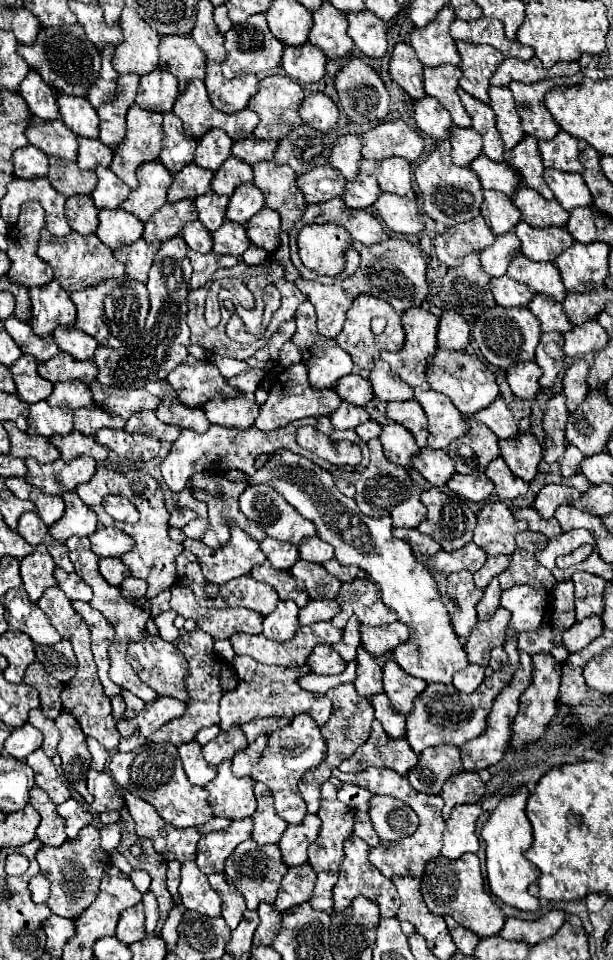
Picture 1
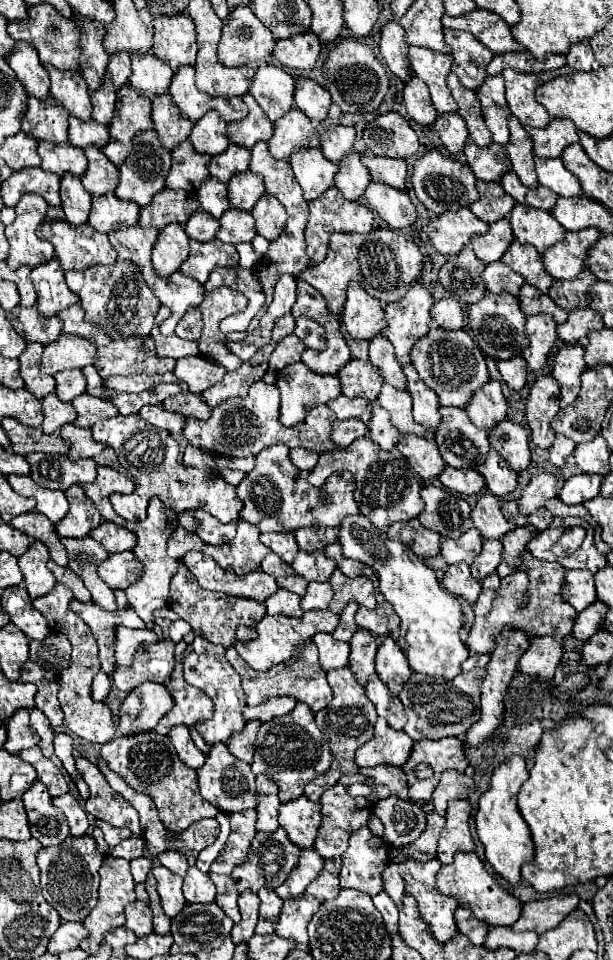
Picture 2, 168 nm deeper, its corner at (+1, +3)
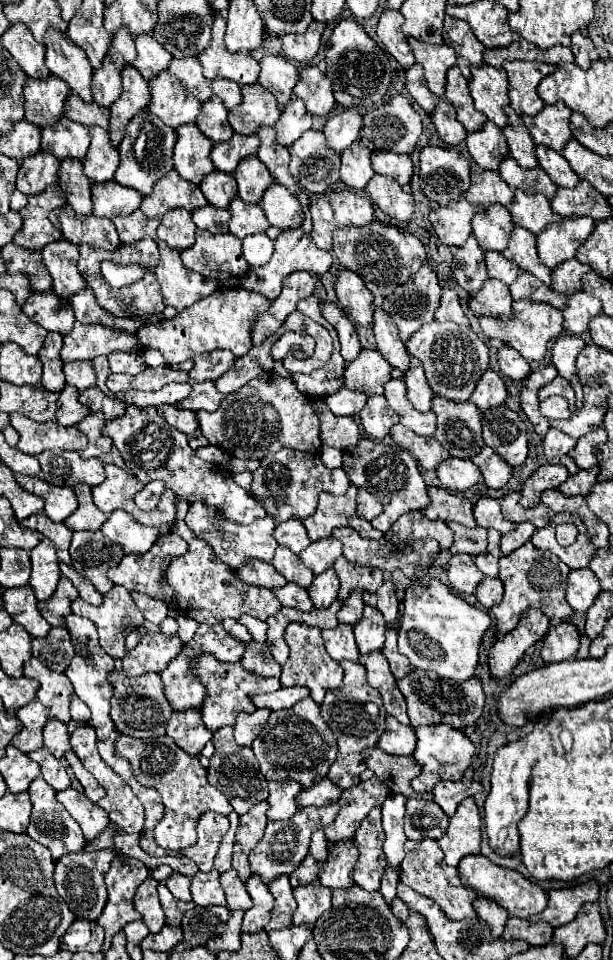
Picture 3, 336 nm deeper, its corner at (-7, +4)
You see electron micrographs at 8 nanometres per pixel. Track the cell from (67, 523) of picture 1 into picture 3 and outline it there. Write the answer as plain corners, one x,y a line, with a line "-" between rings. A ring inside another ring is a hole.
77,485
75,493
79,499
79,507
73,515
69,515
65,525
73,531
97,531
97,529
101,529
101,525
107,521
107,515
95,507
95,503
91,499
91,485

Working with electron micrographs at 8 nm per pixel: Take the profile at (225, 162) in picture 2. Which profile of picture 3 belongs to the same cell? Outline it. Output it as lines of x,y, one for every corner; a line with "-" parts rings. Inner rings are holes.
235,133
229,141
215,143
209,157
211,157
211,161
215,163
215,167
219,171
233,173
235,167
237,167
237,163
239,163
239,159
257,155
257,147
259,147
257,135
241,135
241,133

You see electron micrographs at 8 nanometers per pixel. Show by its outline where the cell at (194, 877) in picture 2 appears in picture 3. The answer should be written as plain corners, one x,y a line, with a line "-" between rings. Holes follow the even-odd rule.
199,871
195,877
191,877
191,895
197,905
225,905
225,895
219,887
219,871

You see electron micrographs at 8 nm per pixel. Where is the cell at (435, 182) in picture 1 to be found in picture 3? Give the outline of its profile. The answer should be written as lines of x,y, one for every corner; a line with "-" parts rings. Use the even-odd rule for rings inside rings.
423,147
421,149
419,185
427,199
447,205
459,199
469,187
469,159
455,147

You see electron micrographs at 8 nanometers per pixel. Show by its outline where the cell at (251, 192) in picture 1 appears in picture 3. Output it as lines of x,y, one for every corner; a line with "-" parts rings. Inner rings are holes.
257,157
241,159
233,175
239,185
239,197
243,197
245,203
259,203
273,181
269,169

